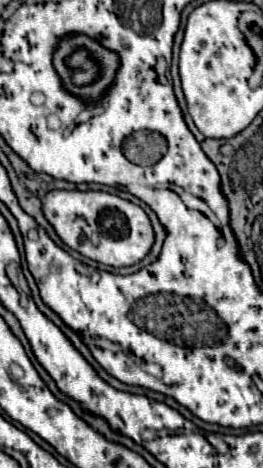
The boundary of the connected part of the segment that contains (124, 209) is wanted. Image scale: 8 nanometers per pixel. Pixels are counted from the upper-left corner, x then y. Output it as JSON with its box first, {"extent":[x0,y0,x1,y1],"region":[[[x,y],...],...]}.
{"extent":[42,191,154,267],"region":[[[50,191],[42,209],[68,247],[102,265],[128,267],[140,263],[154,245],[154,229],[144,209],[106,191]]]}

